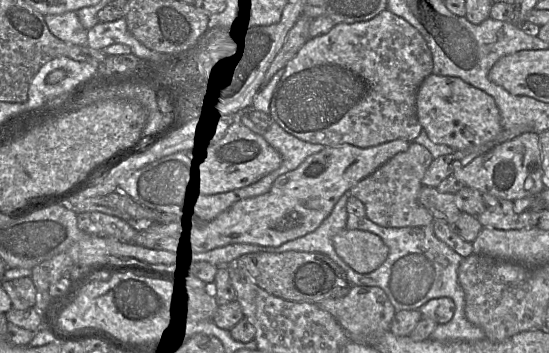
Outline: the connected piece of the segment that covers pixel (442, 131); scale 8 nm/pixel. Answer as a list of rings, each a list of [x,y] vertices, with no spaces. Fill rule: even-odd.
[[[431,73],[418,88],[417,117],[429,139],[454,151],[493,142],[502,131],[499,109],[492,96],[458,77]]]

